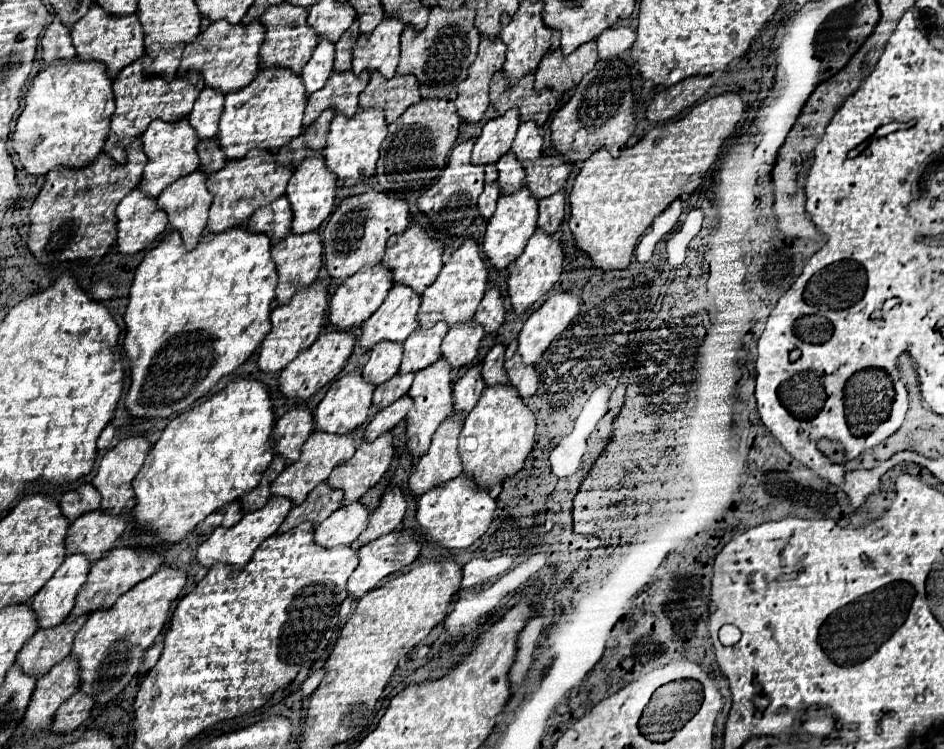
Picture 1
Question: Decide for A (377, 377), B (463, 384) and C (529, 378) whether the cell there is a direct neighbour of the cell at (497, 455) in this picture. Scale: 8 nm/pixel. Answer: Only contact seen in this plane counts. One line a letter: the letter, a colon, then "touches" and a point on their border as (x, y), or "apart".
A: apart
B: touches (475, 404)
C: touches (517, 390)

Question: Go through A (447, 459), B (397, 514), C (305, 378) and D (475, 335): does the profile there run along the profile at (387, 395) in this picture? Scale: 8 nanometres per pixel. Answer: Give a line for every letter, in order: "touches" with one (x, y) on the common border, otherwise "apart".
A: apart
B: apart
C: apart
D: apart

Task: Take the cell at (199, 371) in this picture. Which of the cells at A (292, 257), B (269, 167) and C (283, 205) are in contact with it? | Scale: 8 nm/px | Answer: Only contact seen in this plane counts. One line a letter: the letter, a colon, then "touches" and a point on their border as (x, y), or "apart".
A: touches (276, 274)
B: touches (226, 230)
C: touches (259, 233)

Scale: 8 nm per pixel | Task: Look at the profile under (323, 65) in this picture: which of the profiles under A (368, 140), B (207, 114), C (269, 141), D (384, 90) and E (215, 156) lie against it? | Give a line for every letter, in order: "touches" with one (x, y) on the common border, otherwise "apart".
A: apart
B: apart
C: touches (303, 85)
D: apart
E: apart

